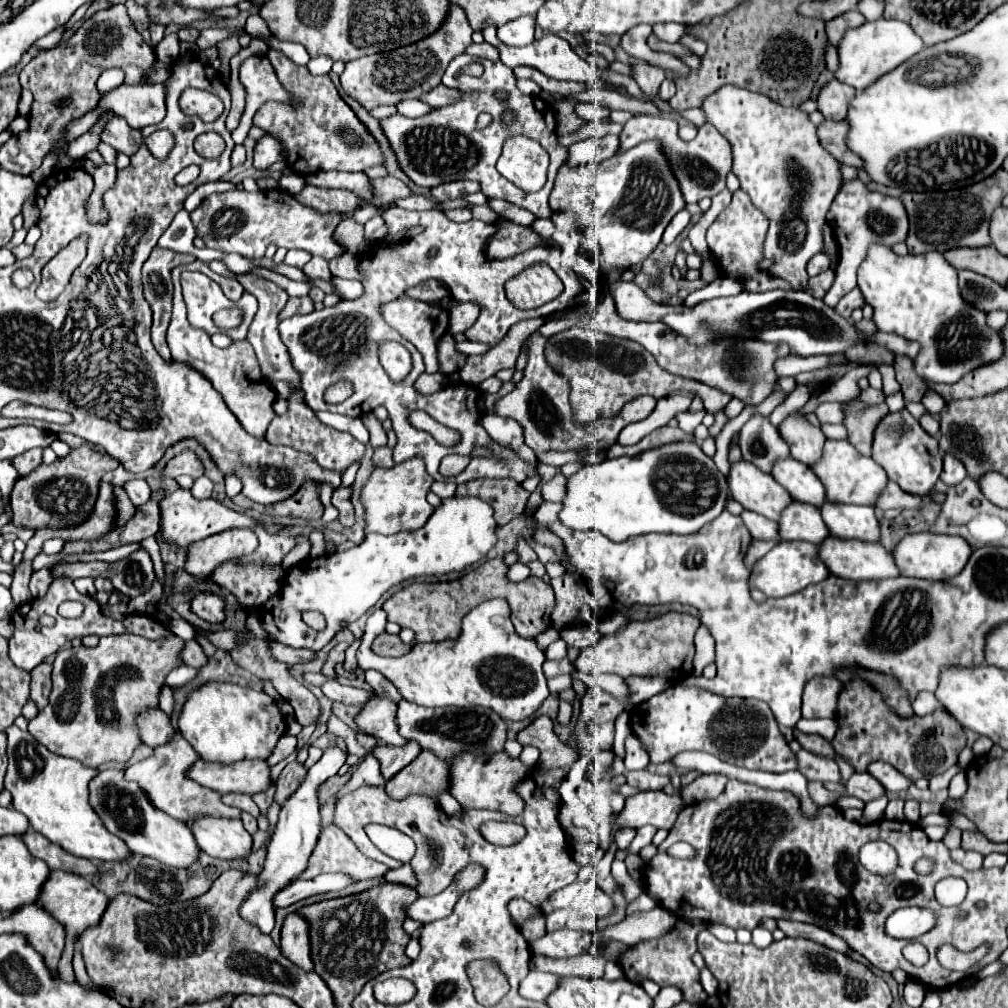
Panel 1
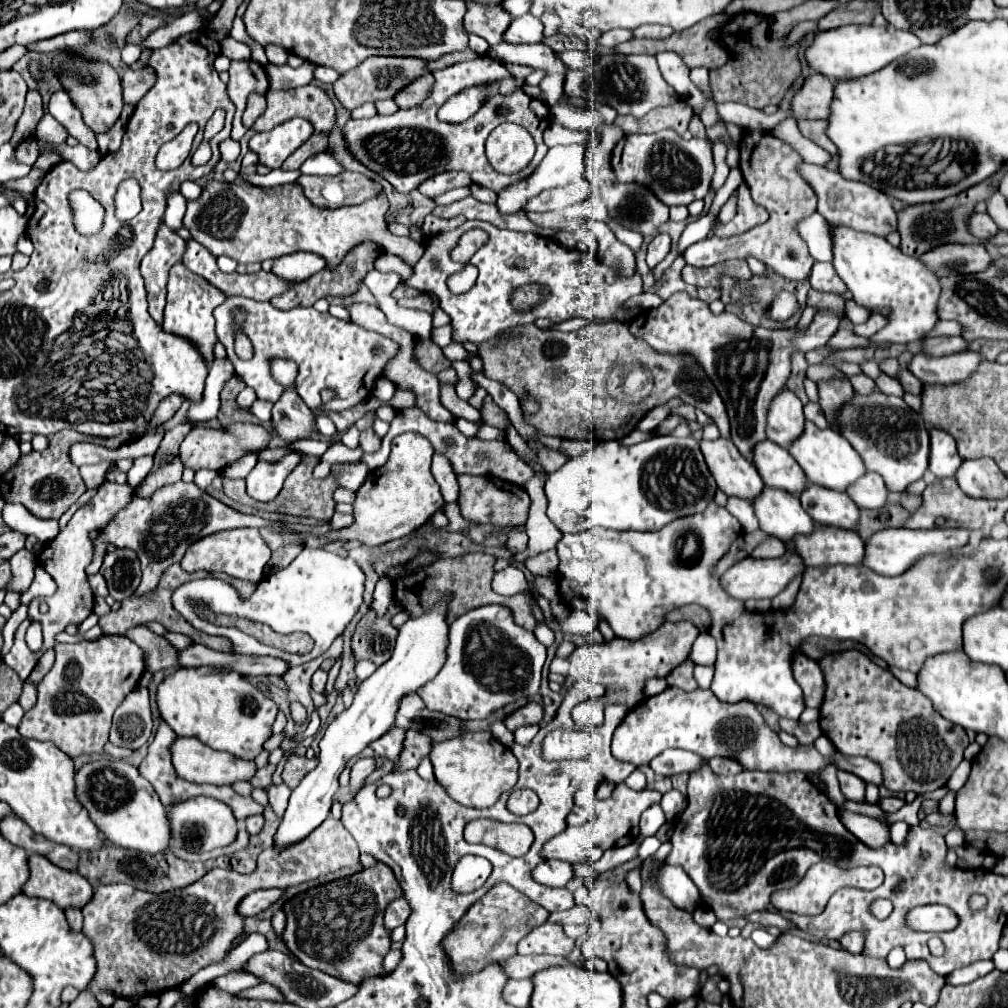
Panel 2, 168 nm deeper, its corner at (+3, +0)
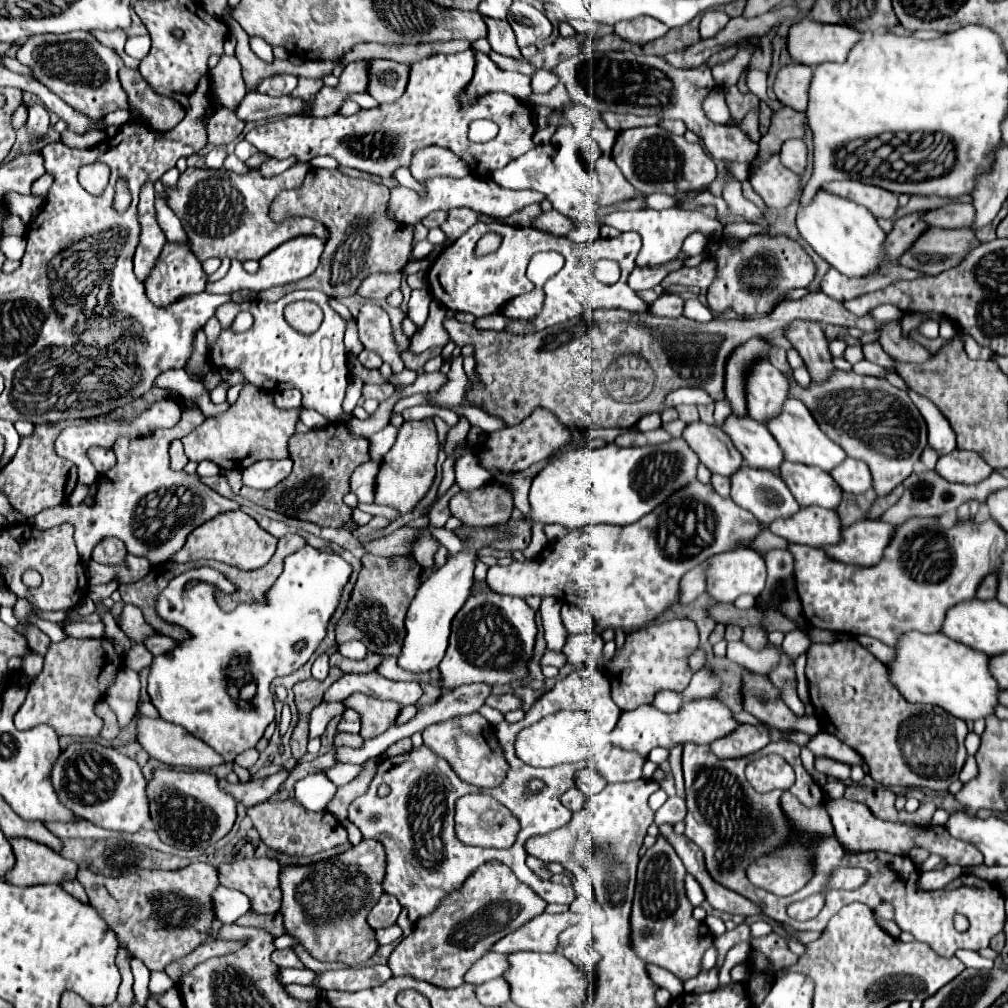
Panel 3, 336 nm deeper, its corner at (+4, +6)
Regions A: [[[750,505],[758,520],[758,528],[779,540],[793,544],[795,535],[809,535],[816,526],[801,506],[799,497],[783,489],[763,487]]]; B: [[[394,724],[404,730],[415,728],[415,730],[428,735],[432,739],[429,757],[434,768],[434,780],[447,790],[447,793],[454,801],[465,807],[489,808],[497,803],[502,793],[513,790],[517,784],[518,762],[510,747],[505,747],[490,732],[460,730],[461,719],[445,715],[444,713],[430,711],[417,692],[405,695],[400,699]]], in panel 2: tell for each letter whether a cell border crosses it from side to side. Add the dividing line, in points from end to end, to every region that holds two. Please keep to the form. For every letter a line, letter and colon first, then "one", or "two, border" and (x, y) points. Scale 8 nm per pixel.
A: one
B: two, border (464, 732), (450, 738), (432, 742)

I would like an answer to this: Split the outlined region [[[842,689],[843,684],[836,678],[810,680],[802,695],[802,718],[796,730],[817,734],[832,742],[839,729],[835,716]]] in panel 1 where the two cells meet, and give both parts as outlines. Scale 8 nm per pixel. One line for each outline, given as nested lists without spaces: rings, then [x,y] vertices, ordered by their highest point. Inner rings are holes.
[[[814,678],[802,695],[803,719],[835,718],[843,684],[836,678]]]
[[[801,718],[795,726],[796,730],[807,734],[817,734],[832,742],[839,725],[835,718],[816,718],[803,719]]]

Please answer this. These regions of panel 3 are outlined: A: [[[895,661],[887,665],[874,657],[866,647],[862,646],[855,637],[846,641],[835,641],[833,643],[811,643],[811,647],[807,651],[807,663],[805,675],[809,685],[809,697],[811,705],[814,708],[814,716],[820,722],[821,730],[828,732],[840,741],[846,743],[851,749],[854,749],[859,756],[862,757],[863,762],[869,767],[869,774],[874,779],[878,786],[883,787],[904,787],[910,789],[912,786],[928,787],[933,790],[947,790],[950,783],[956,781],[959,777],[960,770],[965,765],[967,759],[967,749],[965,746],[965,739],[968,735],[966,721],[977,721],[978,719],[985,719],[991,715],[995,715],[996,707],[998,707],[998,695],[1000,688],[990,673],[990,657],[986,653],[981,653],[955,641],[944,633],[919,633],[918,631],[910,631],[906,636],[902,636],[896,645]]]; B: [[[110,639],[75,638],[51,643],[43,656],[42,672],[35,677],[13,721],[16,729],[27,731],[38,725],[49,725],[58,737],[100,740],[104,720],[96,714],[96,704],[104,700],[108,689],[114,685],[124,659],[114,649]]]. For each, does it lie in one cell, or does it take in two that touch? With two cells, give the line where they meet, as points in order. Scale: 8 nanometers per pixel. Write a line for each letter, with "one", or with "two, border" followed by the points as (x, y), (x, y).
A: two, border (887, 665), (890, 681), (907, 700), (935, 704), (965, 721)
B: one

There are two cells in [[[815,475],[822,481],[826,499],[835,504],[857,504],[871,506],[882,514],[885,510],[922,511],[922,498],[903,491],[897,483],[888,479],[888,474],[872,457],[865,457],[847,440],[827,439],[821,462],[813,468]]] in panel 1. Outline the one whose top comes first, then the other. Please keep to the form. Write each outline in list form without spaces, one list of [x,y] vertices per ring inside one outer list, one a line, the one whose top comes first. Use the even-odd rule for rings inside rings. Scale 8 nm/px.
[[[827,439],[821,462],[813,468],[815,475],[822,481],[826,499],[835,504],[857,504],[877,508],[878,498],[886,490],[888,474],[872,457],[865,457],[847,440]]]
[[[888,481],[886,490],[878,498],[876,511],[882,514],[885,510],[915,510],[922,511],[922,498],[903,491],[894,481]]]

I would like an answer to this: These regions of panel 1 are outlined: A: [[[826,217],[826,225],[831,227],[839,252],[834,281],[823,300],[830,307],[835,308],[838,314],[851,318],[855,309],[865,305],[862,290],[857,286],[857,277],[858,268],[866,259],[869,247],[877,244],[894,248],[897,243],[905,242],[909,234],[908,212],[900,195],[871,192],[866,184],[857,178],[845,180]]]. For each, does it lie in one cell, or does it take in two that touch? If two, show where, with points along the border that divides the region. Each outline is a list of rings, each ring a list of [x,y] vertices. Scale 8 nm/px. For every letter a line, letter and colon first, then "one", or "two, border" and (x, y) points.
A: two, border (857, 286), (846, 292), (837, 301), (835, 308)

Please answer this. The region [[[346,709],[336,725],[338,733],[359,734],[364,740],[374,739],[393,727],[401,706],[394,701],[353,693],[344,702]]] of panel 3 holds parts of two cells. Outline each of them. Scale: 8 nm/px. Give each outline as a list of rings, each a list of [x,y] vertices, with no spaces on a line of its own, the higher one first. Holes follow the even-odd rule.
[[[353,693],[344,702],[346,708],[358,712],[362,721],[362,739],[370,740],[387,731],[396,723],[401,706],[394,701],[376,699],[361,693]]]
[[[346,708],[344,714],[340,718],[339,723],[336,725],[336,735],[338,733],[345,734],[360,734],[362,721],[358,712],[351,708]]]

